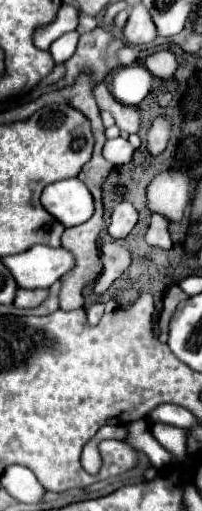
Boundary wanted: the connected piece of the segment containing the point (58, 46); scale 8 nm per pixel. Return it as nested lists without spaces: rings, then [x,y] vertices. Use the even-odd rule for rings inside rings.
[[[65,33],[61,35],[57,41],[51,43],[51,55],[57,63],[67,61],[75,49],[77,49],[77,41],[79,41],[79,33]]]

